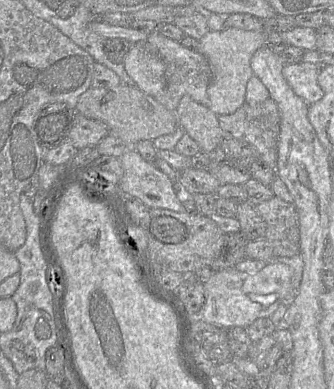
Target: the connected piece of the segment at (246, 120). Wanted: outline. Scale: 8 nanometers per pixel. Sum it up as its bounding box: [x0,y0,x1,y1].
[219,97,280,168]

